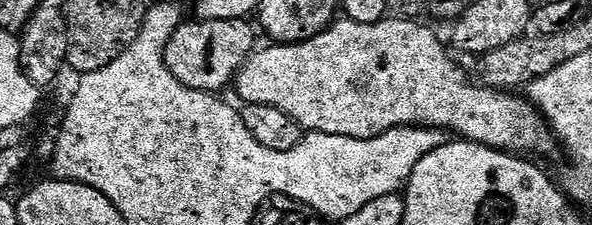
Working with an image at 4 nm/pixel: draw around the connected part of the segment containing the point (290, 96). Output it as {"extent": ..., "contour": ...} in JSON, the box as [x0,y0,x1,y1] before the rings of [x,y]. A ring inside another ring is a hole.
{"extent":[234,17,558,155],"contour":[[[344,17],[327,27],[318,37],[308,39],[304,43],[286,43],[283,45],[268,45],[265,51],[261,49],[253,50],[252,54],[244,60],[243,67],[236,73],[234,88],[238,94],[244,98],[245,104],[257,103],[258,105],[274,105],[282,109],[294,121],[298,121],[300,127],[308,133],[317,131],[318,133],[330,133],[338,137],[354,137],[355,139],[373,139],[382,133],[386,133],[395,127],[438,127],[453,131],[453,136],[469,143],[480,143],[483,147],[492,147],[495,151],[507,151],[509,153],[528,153],[524,151],[537,151],[540,155],[548,155],[555,147],[558,147],[554,132],[547,119],[540,114],[540,108],[527,98],[519,94],[507,91],[496,91],[493,87],[486,87],[479,82],[471,81],[468,83],[468,75],[452,60],[453,52],[431,31],[428,27],[423,27],[420,23],[411,23],[408,17],[386,17],[381,23],[374,25],[362,25],[358,21]]]}

